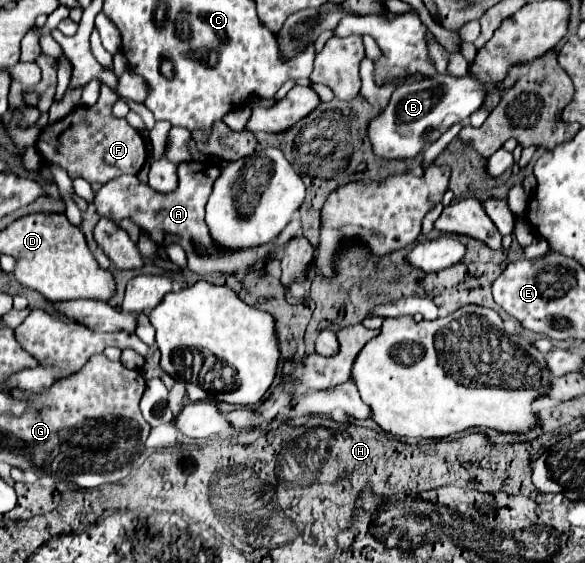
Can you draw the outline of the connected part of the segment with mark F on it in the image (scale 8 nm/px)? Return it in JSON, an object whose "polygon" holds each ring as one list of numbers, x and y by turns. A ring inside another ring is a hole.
{"polygon":[[100,83,100,97,94,105,78,105,64,119,48,125,36,143,38,153,50,165,58,165,72,179,80,177,88,183,108,183,120,175,136,175,148,159,146,141,140,137,140,131,128,125,126,119,116,119,112,115,112,105,118,101,116,93]]}

